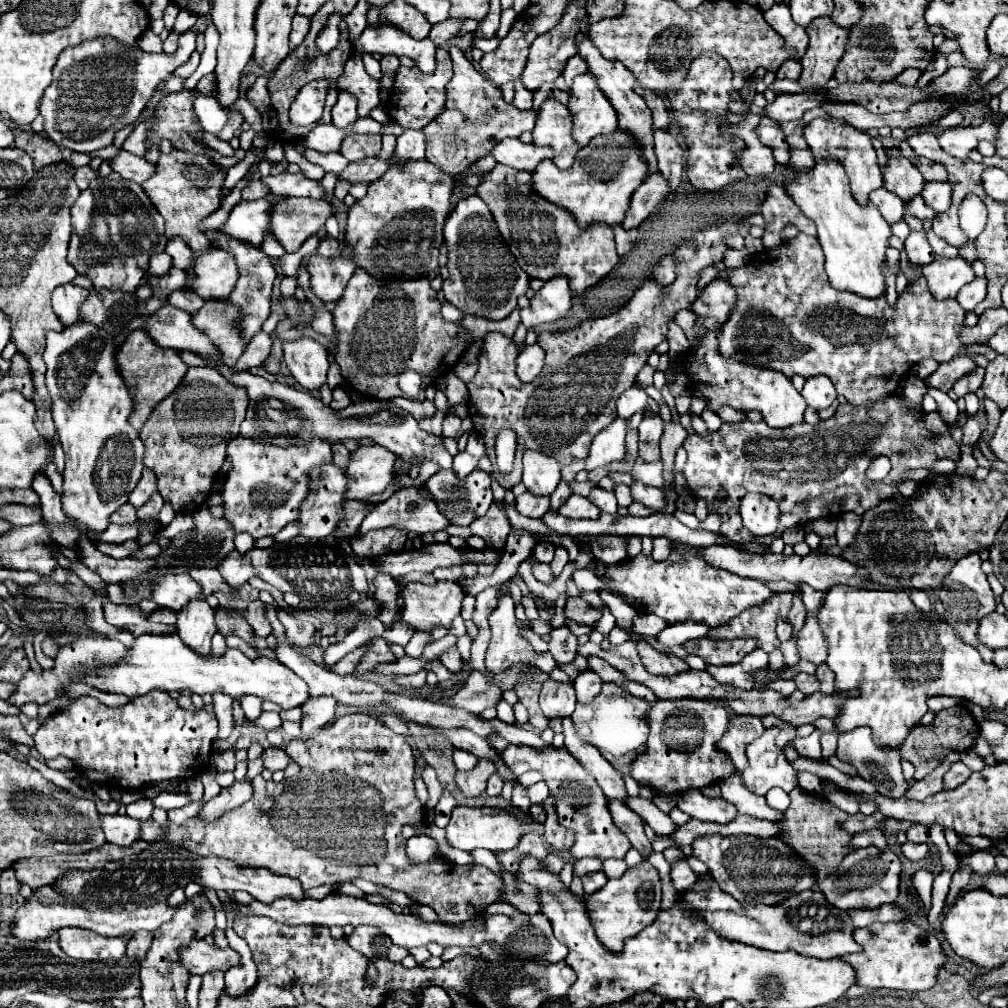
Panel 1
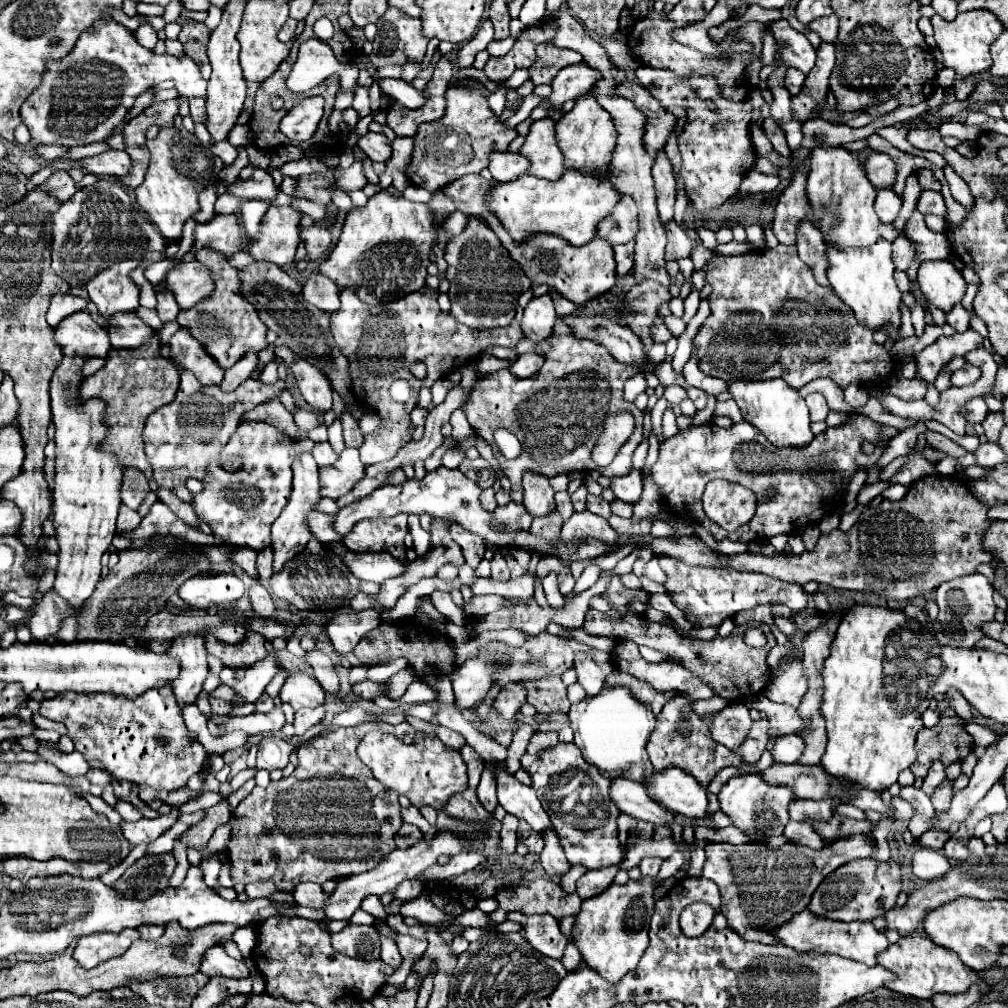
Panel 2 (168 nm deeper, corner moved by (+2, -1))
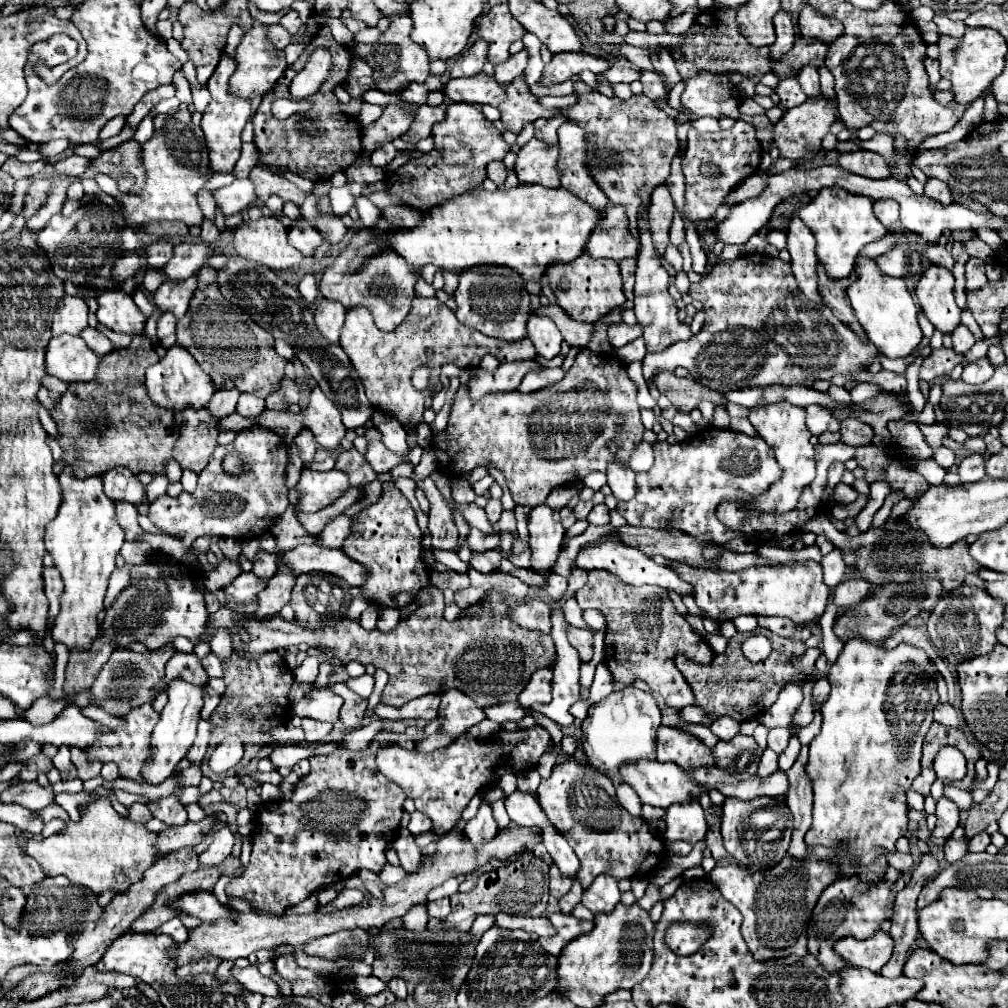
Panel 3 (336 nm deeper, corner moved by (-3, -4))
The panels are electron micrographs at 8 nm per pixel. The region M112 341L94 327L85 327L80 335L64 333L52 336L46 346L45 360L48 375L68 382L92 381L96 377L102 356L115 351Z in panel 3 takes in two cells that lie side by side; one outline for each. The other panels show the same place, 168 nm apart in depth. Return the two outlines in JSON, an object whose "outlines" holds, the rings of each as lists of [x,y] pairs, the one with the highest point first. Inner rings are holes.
{"outlines":[[[[85,327],[82,333],[80,333],[80,336],[86,341],[88,347],[90,347],[92,351],[95,351],[96,355],[105,356],[115,351],[112,341],[94,327]]],[[[64,333],[49,339],[45,360],[48,375],[64,382],[85,382],[96,377],[102,356],[96,355],[82,336]]]]}

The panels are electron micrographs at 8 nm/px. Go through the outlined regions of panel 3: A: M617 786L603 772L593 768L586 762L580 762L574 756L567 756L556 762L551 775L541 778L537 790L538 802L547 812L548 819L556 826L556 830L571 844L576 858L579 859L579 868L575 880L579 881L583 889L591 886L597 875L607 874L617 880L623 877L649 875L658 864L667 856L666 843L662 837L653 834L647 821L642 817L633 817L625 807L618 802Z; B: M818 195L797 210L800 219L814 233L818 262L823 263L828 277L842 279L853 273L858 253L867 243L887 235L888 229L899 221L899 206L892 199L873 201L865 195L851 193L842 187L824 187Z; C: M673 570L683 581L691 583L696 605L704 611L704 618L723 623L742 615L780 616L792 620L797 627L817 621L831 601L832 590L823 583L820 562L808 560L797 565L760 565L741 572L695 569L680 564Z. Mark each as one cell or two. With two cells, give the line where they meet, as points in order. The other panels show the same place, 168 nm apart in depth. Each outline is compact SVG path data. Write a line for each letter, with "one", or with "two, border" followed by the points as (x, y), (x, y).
A: one
B: two, border (873, 201), (875, 216), (886, 227)
C: one

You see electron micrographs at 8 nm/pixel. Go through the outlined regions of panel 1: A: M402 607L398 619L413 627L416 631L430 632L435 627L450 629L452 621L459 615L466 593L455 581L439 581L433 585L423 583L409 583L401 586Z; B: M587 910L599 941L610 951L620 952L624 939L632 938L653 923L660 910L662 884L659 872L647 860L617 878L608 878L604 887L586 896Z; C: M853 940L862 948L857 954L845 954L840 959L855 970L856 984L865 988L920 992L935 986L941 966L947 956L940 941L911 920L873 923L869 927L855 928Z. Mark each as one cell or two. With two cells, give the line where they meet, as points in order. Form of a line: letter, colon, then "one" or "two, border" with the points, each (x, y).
A: one
B: one
C: one

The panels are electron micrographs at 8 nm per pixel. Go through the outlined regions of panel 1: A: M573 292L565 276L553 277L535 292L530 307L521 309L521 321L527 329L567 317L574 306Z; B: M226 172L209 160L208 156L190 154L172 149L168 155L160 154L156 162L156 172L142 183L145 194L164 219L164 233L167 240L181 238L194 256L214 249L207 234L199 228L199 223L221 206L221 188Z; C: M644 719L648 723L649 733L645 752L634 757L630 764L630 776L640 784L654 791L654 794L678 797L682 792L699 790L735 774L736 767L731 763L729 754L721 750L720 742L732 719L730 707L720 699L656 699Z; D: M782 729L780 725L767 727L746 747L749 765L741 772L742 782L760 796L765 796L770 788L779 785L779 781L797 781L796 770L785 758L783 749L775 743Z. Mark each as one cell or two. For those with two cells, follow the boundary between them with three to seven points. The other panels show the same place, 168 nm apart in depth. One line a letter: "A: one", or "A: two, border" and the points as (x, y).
A: one
B: one
C: one
D: one

